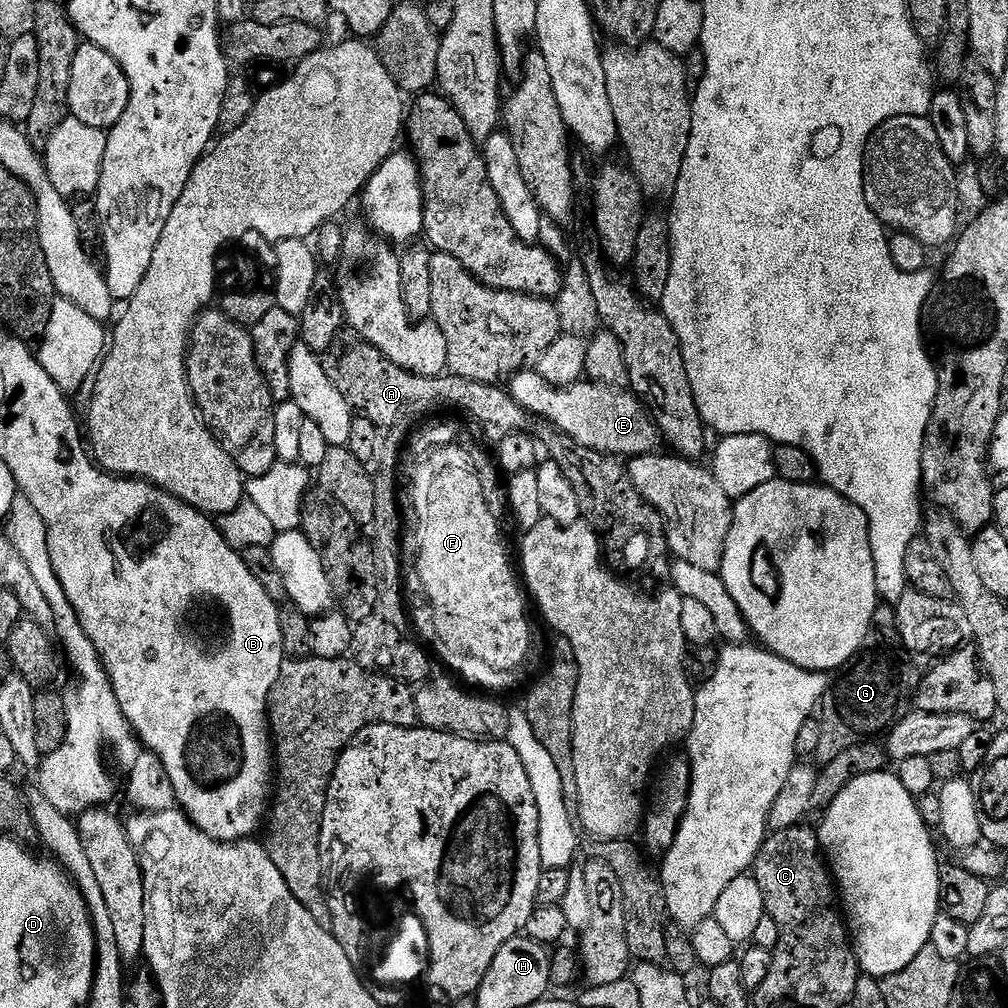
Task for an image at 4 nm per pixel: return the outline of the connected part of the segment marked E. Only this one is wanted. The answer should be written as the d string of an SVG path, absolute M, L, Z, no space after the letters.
M521 370L511 377L510 383L510 395L514 402L518 402L518 406L522 406L524 411L531 414L533 417L541 416L548 424L553 424L555 431L561 436L568 436L574 443L582 445L583 448L589 448L595 452L603 452L605 456L615 456L617 458L631 458L633 456L646 456L657 451L656 443L661 443L662 437L658 429L656 429L656 423L652 421L651 416L648 415L647 408L641 404L639 398L632 395L631 391L624 388L611 388L605 384L594 384L591 382L581 382L578 384L572 384L568 388L556 388L550 382L546 382L535 370Z

